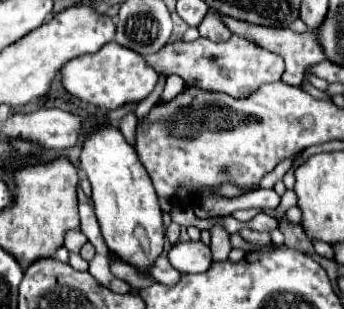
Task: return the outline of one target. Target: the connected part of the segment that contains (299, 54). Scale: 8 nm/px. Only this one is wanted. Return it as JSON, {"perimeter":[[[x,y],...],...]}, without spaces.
{"perimeter":[[[221,16],[223,18],[223,24],[231,30],[231,34],[235,36],[241,36],[241,38],[247,38],[249,42],[255,42],[257,46],[265,48],[265,50],[271,50],[275,54],[279,54],[285,62],[285,74],[283,74],[283,82],[291,84],[291,86],[297,86],[303,82],[305,78],[305,72],[307,68],[311,68],[313,64],[317,62],[323,62],[325,54],[323,54],[323,48],[317,44],[315,36],[311,32],[305,32],[305,34],[297,34],[289,28],[269,28],[269,26],[255,26],[255,24],[247,24],[247,22],[239,22],[231,16]]]}

